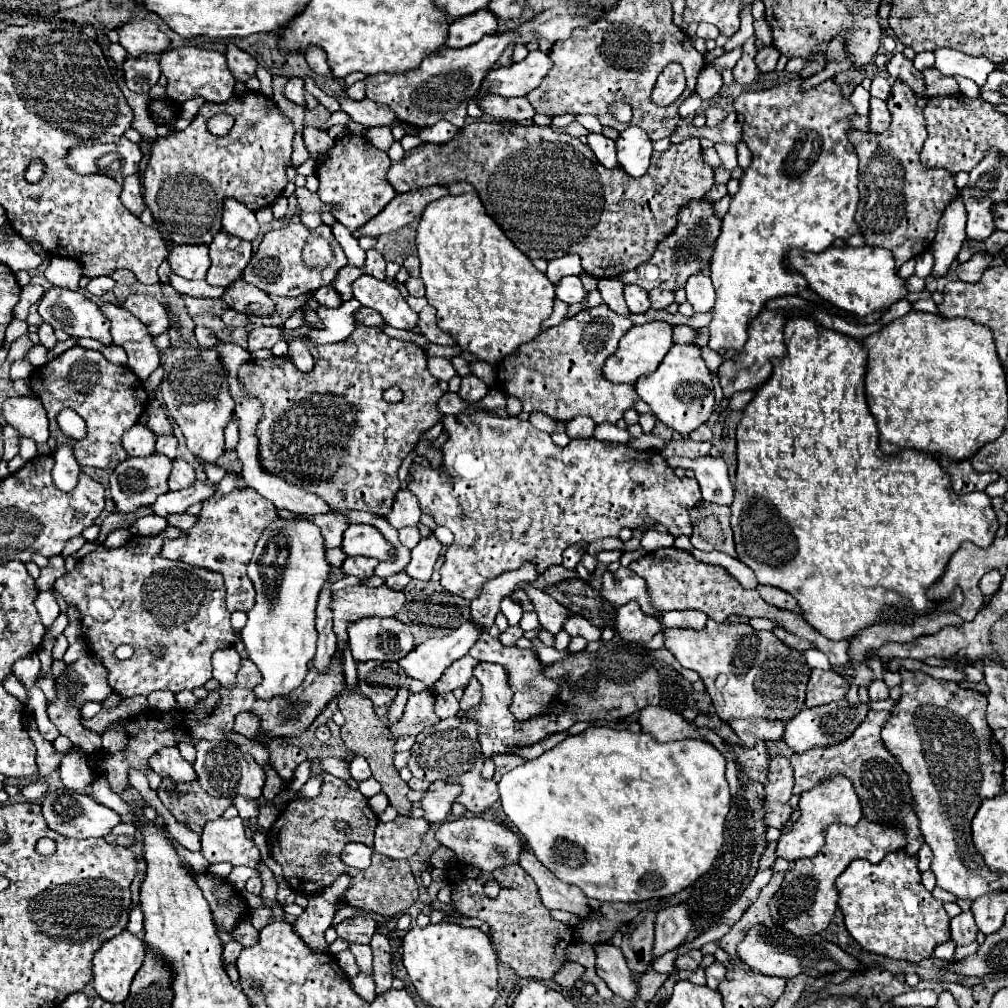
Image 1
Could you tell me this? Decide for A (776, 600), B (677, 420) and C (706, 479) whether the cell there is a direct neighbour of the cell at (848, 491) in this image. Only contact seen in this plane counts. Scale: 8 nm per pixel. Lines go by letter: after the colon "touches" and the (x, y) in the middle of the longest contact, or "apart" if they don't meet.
A: touches (782, 590)
B: apart
C: touches (733, 494)

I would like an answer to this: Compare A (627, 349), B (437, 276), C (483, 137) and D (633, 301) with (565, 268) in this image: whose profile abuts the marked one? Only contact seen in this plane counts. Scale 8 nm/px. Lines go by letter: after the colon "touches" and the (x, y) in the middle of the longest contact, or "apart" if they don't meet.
A: apart
B: touches (548, 279)
C: touches (570, 253)
D: apart

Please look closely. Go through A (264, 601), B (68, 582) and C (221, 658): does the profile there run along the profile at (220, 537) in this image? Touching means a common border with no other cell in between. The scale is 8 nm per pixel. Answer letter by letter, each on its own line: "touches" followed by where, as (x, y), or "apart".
A: touches (250, 561)
B: touches (202, 568)
C: apart

